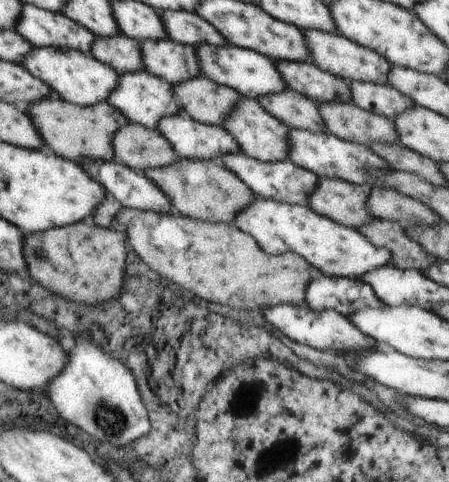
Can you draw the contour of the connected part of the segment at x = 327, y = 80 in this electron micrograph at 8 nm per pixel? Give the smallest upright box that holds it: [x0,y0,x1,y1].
[275,61,353,103]

